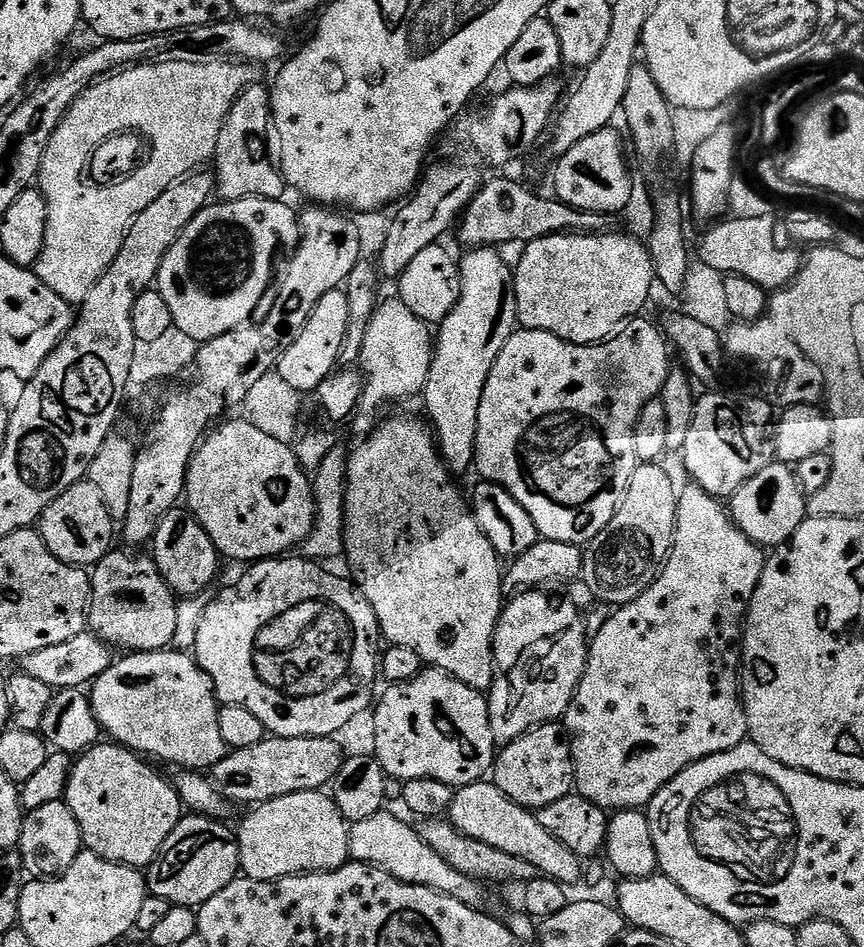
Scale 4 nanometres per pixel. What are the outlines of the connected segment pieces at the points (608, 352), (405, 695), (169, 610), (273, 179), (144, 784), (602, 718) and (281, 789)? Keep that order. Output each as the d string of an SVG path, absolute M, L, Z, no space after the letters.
M633 318L623 325L611 338L604 341L602 344L571 344L565 340L560 340L554 334L543 332L542 330L534 330L533 328L520 328L513 331L512 337L507 340L502 346L502 350L498 354L498 358L494 362L494 366L490 370L490 378L486 378L486 386L482 390L482 406L478 406L478 434L476 435L476 463L475 471L481 472L483 479L489 484L500 484L510 494L514 494L514 498L518 498L518 502L522 502L522 506L526 510L526 514L530 514L530 518L534 518L534 526L540 531L541 537L554 542L570 542L571 544L579 544L586 546L593 540L597 534L610 522L610 518L614 518L614 514L618 510L618 506L622 502L622 498L626 494L626 486L630 486L630 478L634 474L638 463L634 454L634 426L638 422L638 414L642 410L642 406L646 406L646 402L657 399L660 392L664 388L664 382L670 371L670 363L668 364L668 352L670 356L670 345L661 329L656 328L650 321L645 318Z
M425 667L413 680L385 687L374 709L377 718L375 757L393 780L434 778L453 786L483 781L498 755L490 730L485 693L475 692L440 668Z
M109 550L104 559L95 565L90 572L90 599L88 601L87 627L107 642L113 649L133 652L159 652L167 649L174 638L174 625L176 621L176 601L168 583L160 576L156 568L156 561L151 555L139 556L139 551L124 550L128 552L116 552Z
M257 82L242 90L240 97L230 106L226 122L218 133L218 146L214 157L215 195L224 202L249 200L255 196L260 200L276 202L286 192L284 177L279 167L268 161L268 148L264 139L270 136L272 97L269 89Z
M115 742L95 744L73 763L63 794L74 818L78 818L78 826L82 830L84 848L87 851L98 854L103 860L141 870L147 869L148 865L154 862L160 847L164 845L166 838L170 838L174 826L178 826L182 818L180 795L176 793L175 787L169 781L167 784L148 763L147 759L141 758L132 749Z
M688 486L685 492L683 489L677 495L676 529L672 548L668 551L668 559L656 575L656 580L642 595L634 598L634 602L619 605L606 622L606 626L602 626L602 630L598 630L598 634L591 637L586 670L582 674L579 686L576 687L576 693L567 712L562 717L562 724L567 729L568 739L572 741L572 761L576 771L575 791L602 809L647 809L648 803L656 797L658 790L665 788L684 768L745 743L748 736L748 723L742 699L742 629L748 615L748 603L750 598L754 598L754 590L762 578L766 552L761 545L755 544L749 536L742 534L742 530L732 520L729 509L725 505L723 508L720 504L723 503L717 497L706 494L706 490L695 486Z
M272 736L258 742L258 746L229 751L211 769L210 779L225 801L247 806L264 804L295 792L319 792L327 789L336 779L346 756L332 738L282 738Z

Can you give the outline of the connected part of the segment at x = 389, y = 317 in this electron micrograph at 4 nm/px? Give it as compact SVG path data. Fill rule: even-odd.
M399 298L386 300L377 303L374 314L366 326L366 342L362 342L362 354L358 361L364 382L359 407L363 410L365 408L368 412L374 411L375 408L384 408L387 404L396 404L399 400L408 400L411 396L419 397L424 391L432 365L434 336L429 325L419 320L410 310L410 306L406 306Z

